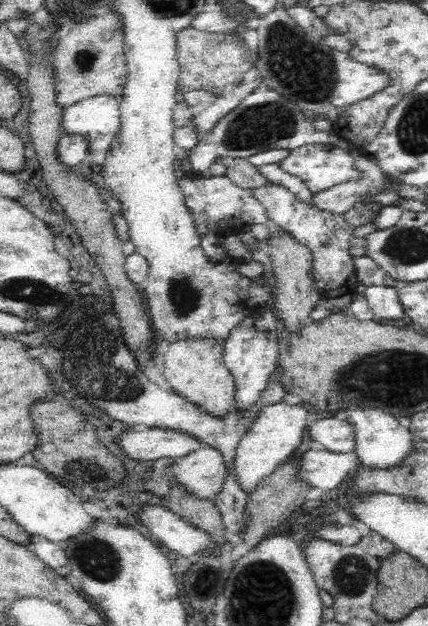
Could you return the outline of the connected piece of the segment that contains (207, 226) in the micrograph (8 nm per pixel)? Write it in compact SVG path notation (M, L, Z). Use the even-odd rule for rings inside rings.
M187 173L178 181L185 196L185 204L193 212L197 224L197 232L203 237L205 233L213 231L217 236L228 234L231 230L243 230L255 223L267 223L268 213L263 204L255 197L255 190L235 185L229 176L212 176L203 179L197 175ZM226 221L230 228L221 228L220 222Z

